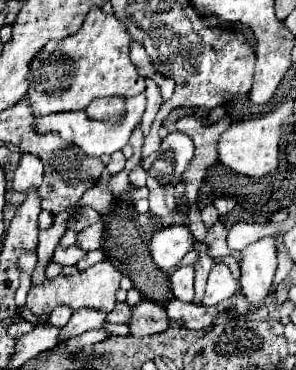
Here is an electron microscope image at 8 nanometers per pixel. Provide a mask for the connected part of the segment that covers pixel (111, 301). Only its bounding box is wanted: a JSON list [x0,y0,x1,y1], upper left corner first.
[25,260,121,316]

